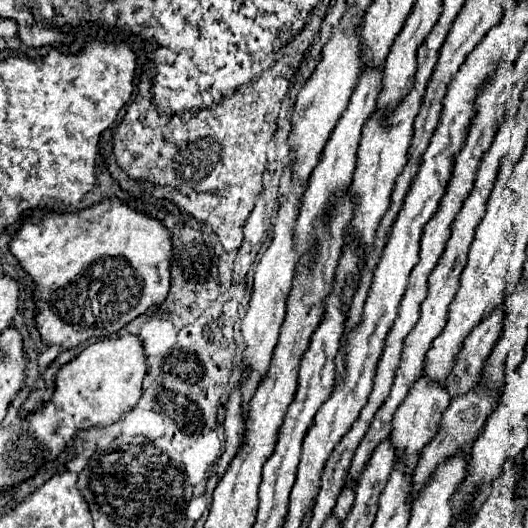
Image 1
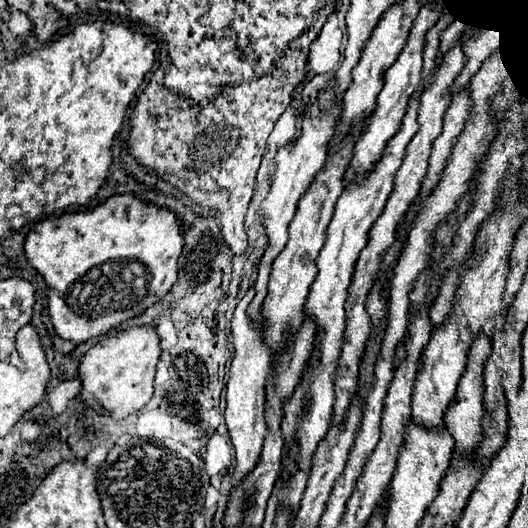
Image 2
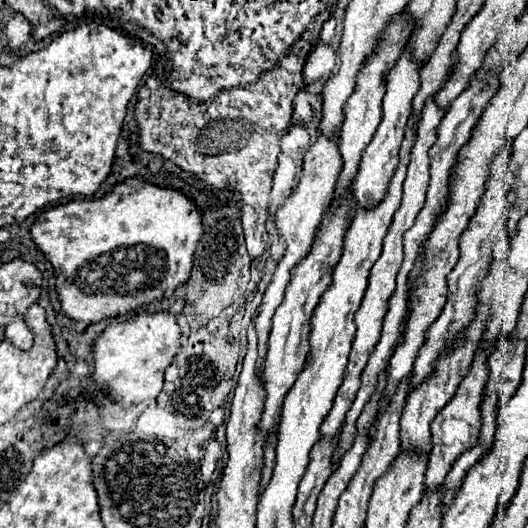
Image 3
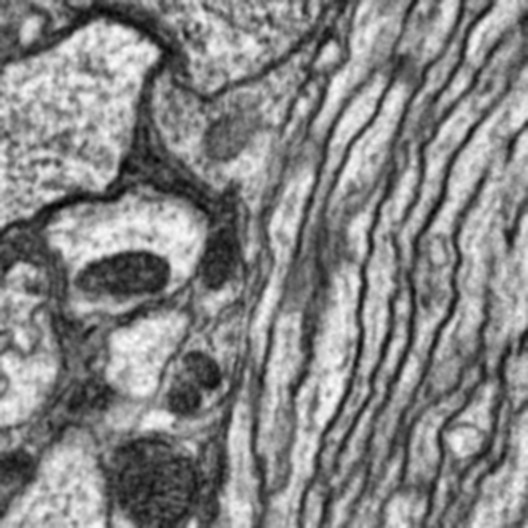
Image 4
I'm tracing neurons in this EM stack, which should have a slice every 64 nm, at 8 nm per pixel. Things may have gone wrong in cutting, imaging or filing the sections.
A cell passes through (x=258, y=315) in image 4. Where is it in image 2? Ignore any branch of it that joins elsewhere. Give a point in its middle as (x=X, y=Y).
(x=298, y=164)

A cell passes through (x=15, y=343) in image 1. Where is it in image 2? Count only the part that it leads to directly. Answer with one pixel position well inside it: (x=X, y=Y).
(x=10, y=393)

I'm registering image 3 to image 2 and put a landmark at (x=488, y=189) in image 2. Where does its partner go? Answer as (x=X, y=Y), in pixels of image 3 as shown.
(x=478, y=202)

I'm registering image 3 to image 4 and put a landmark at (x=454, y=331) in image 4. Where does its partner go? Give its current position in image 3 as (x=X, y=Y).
(x=444, y=328)

